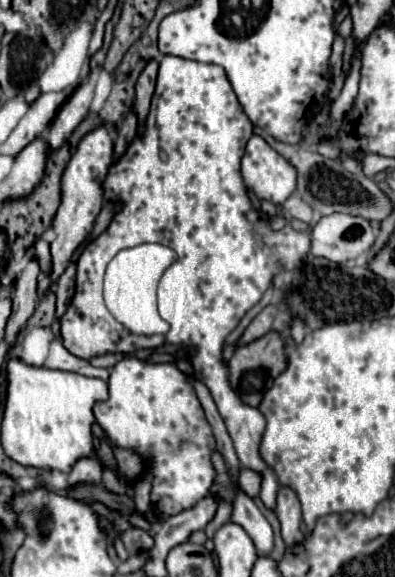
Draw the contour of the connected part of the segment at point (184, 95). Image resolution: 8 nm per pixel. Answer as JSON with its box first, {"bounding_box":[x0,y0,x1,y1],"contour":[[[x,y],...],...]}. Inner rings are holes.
{"bounding_box":[60,55,310,509],"contour":[[[164,55],[158,69],[156,91],[152,97],[152,107],[146,117],[146,131],[142,137],[136,137],[122,159],[110,167],[108,177],[104,181],[104,199],[120,201],[122,211],[114,215],[108,229],[92,239],[82,255],[78,257],[80,279],[76,279],[76,293],[60,319],[60,335],[62,345],[76,357],[90,361],[92,357],[106,353],[134,353],[138,349],[152,349],[172,343],[180,348],[190,349],[190,362],[194,372],[210,389],[212,399],[226,423],[228,435],[234,443],[238,461],[242,467],[254,469],[262,477],[260,499],[266,509],[274,509],[278,481],[274,471],[262,461],[258,447],[264,433],[264,417],[258,409],[244,405],[238,395],[228,385],[228,367],[222,363],[222,345],[230,331],[234,331],[240,319],[250,311],[270,287],[272,279],[280,271],[290,271],[306,253],[310,251],[310,235],[306,231],[298,231],[292,225],[286,225],[280,231],[272,231],[268,227],[268,219],[260,215],[258,209],[250,203],[248,189],[240,175],[240,159],[244,155],[246,141],[252,137],[252,123],[242,111],[230,81],[220,65],[214,63],[198,63],[180,59],[174,55]],[[140,243],[160,243],[176,251],[176,261],[168,269],[168,273],[160,281],[158,291],[158,309],[160,317],[168,321],[170,331],[158,335],[136,335],[120,325],[112,313],[108,313],[102,297],[102,279],[106,265],[110,259],[128,247],[136,247]]]}

